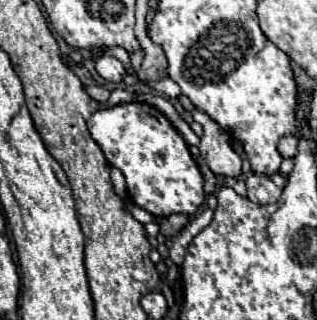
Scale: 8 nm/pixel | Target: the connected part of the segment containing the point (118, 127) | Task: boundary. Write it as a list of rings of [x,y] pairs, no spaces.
[[[138,100],[102,108],[90,116],[88,130],[102,148],[108,164],[124,174],[130,200],[136,206],[158,218],[170,214],[192,216],[202,206],[204,192],[198,164],[184,138],[160,110]]]

